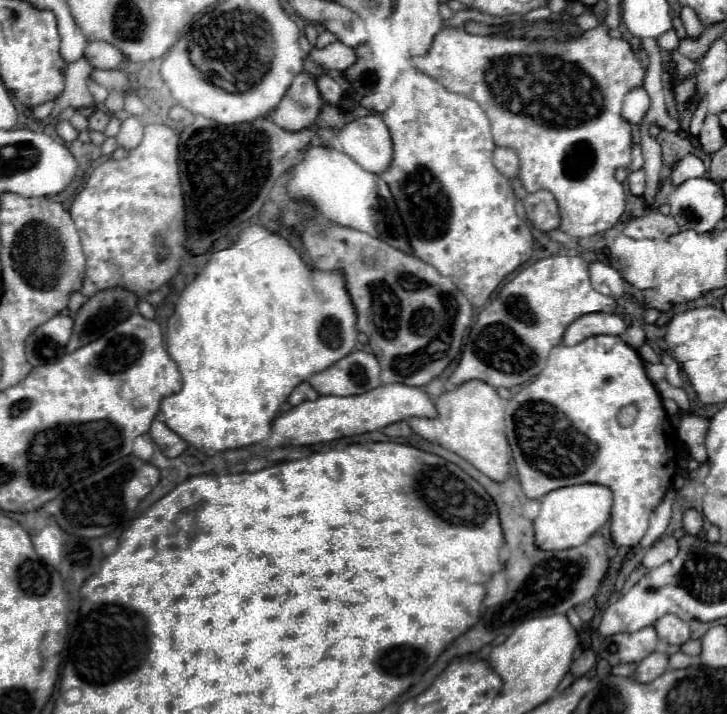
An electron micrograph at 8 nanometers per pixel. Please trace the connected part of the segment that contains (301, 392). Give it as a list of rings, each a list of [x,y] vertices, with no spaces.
[[[303,382],[303,384],[299,384],[293,392],[291,392],[291,396],[289,396],[289,404],[291,406],[297,406],[297,404],[301,404],[301,402],[305,402],[305,400],[315,400],[319,394],[311,388],[311,384],[309,382]]]

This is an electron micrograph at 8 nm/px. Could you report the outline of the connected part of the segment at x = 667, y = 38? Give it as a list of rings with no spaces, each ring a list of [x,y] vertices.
[[[675,30],[665,32],[657,42],[659,42],[659,46],[665,48],[665,50],[675,50],[675,48],[679,46],[679,38],[677,38],[677,32],[675,32]]]

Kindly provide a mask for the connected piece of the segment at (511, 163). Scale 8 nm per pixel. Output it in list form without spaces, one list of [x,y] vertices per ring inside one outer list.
[[[495,148],[493,164],[495,164],[495,168],[497,168],[505,178],[517,176],[517,170],[519,170],[519,158],[517,158],[515,152],[511,152],[509,148]]]

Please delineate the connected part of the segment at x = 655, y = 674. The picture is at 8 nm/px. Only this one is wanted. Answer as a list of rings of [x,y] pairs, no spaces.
[[[653,652],[653,654],[649,654],[637,666],[637,670],[633,674],[633,680],[635,682],[653,682],[655,678],[659,678],[667,670],[667,666],[669,666],[667,660],[669,660],[669,656],[665,652]]]

